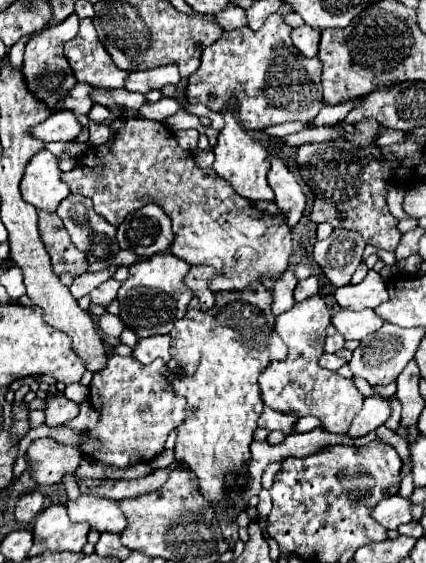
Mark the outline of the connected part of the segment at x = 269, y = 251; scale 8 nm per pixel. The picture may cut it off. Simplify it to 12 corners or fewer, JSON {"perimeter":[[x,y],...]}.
{"perimeter":[[115,120],[63,174],[119,226],[149,194],[213,292],[279,278],[283,216],[235,196],[161,122]]}

